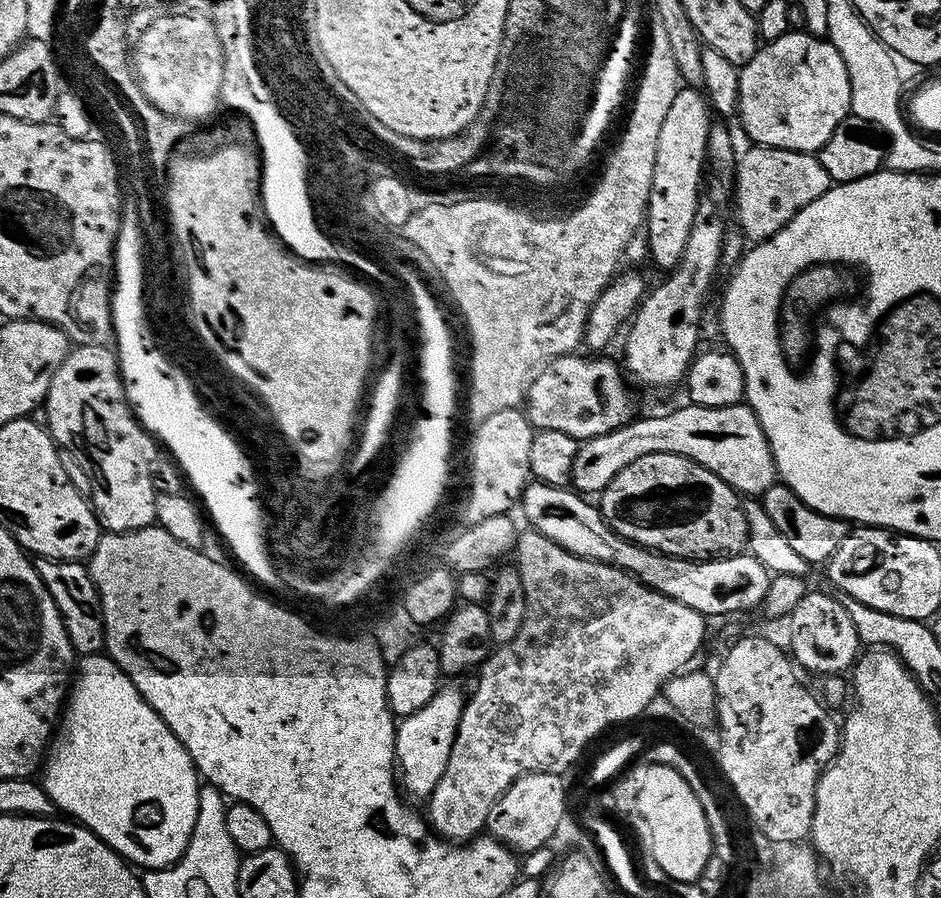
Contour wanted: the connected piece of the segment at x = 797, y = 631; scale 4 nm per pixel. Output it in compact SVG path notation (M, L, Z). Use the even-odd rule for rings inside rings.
M808 590L798 606L787 617L790 656L801 669L809 668L819 674L844 674L855 665L862 645L850 614L840 605L835 595Z

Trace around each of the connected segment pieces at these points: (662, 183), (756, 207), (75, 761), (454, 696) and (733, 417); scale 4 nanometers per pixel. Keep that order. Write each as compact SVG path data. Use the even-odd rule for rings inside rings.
M684 86L676 93L674 102L670 102L670 110L666 110L666 118L662 118L662 128L658 130L654 172L648 191L646 232L648 228L652 260L663 270L676 267L698 220L696 199L700 196L700 171L706 168L708 132L713 126L708 114L710 106L705 97L695 87Z
M748 146L745 152L743 149L739 153L734 173L736 220L740 223L741 228L739 231L752 242L769 240L771 236L778 234L780 230L792 221L794 214L798 214L798 210L810 206L810 202L822 198L822 194L826 194L826 190L832 187L833 183L834 181L826 174L826 170L822 170L819 159L811 152L795 152L785 148Z
M97 654L94 656L79 657L78 663L74 668L74 679L70 684L70 695L67 697L66 707L62 712L62 726L55 729L50 741L50 747L47 749L42 761L43 772L42 783L53 805L59 811L61 808L64 811L61 813L65 817L71 818L77 824L82 824L84 827L89 828L99 840L109 844L129 864L133 866L141 864L141 869L144 870L169 868L170 865L175 864L176 861L182 858L182 854L190 842L190 834L194 830L194 822L196 821L196 795L198 795L202 787L201 781L198 779L196 763L190 758L190 754L182 746L182 742L178 742L178 738L172 733L170 726L166 726L166 722L152 709L150 702L146 702L146 698L142 698L142 694L138 694L134 682L130 682L130 678L112 661L111 656Z
M446 684L440 686L421 709L403 717L396 725L398 784L409 797L431 797L442 774L446 774L450 750L454 750L454 738L458 734L458 722L462 718L462 710L466 703L466 692L456 684Z
M688 402L685 405L685 408L676 408L673 412L662 413L661 416L644 416L641 420L632 418L618 429L583 441L573 459L571 485L582 494L598 494L609 484L610 478L618 474L618 470L630 466L630 462L634 462L634 458L642 458L642 454L689 456L694 462L706 466L706 470L718 474L731 488L744 496L762 496L765 490L777 481L778 473L772 447L754 410L749 408L747 403L741 402L734 406L698 406Z

